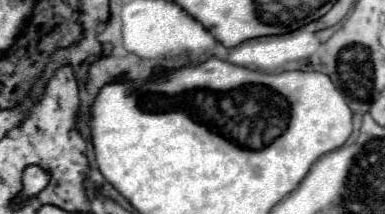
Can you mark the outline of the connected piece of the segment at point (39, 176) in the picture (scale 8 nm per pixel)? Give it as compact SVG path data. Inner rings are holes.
M31 165L25 169L25 175L23 175L23 197L33 197L37 195L45 185L47 185L49 177L43 169Z

